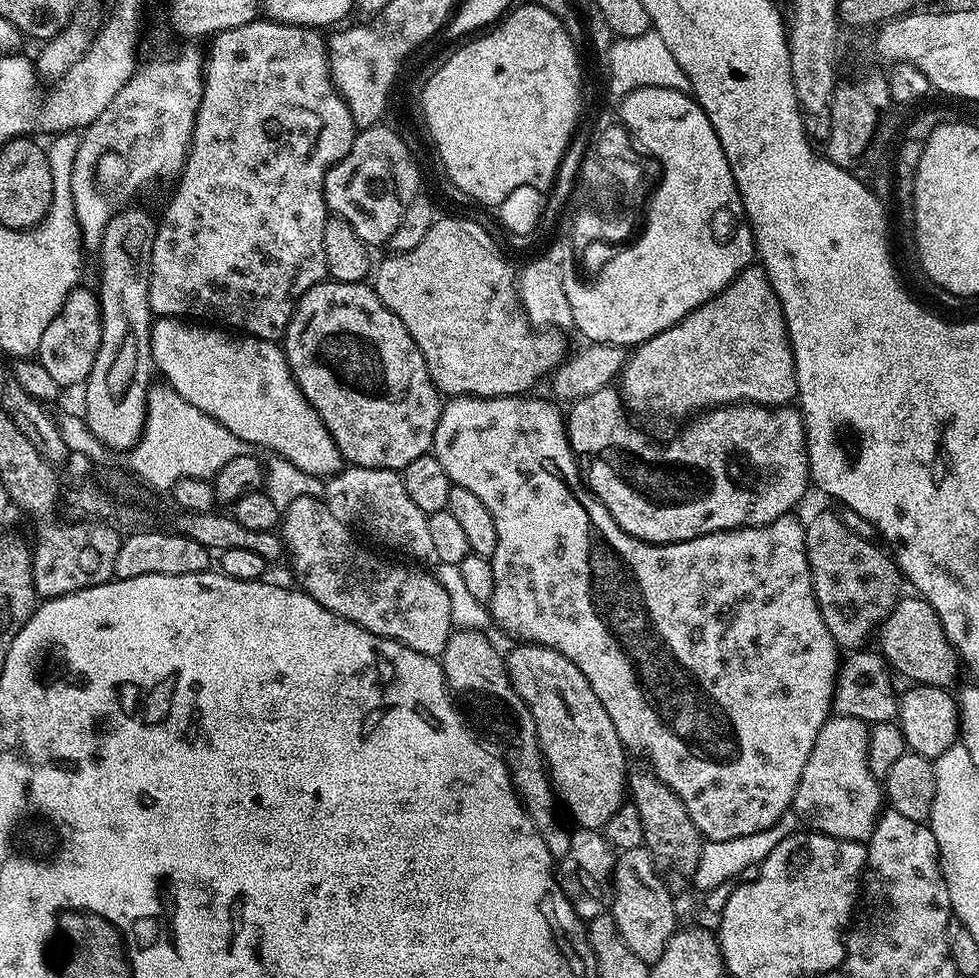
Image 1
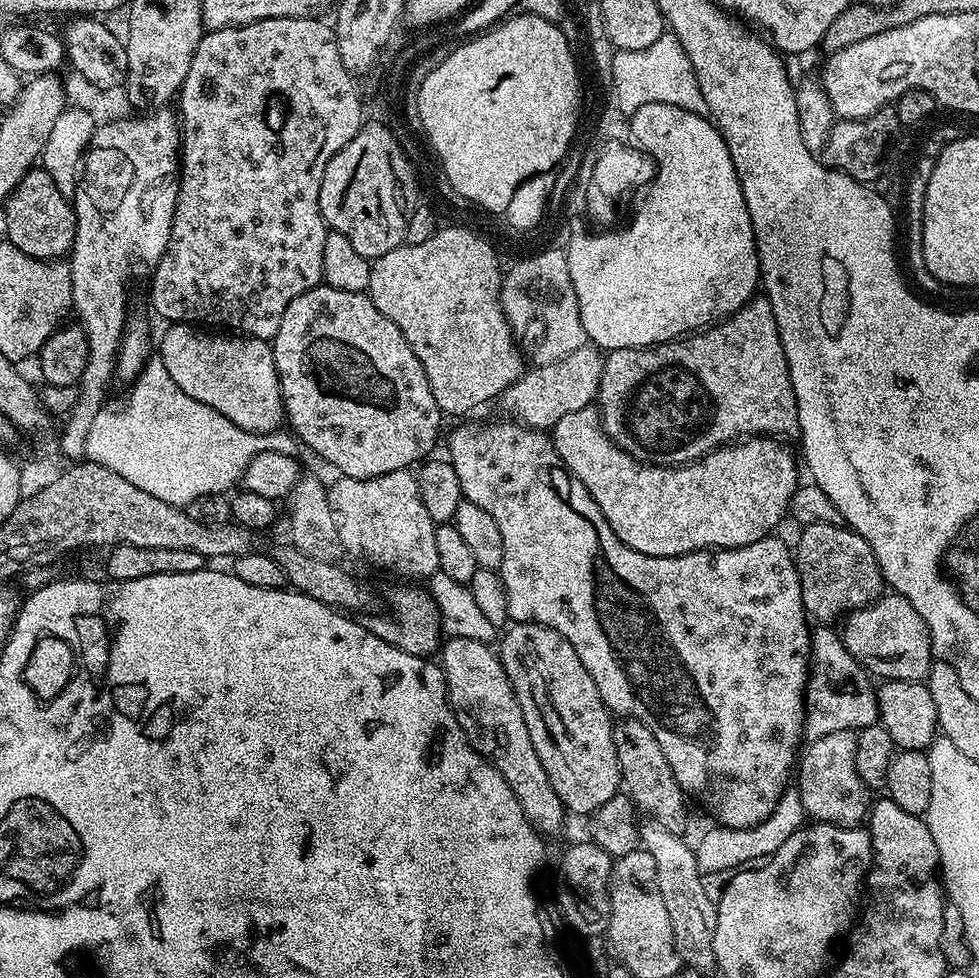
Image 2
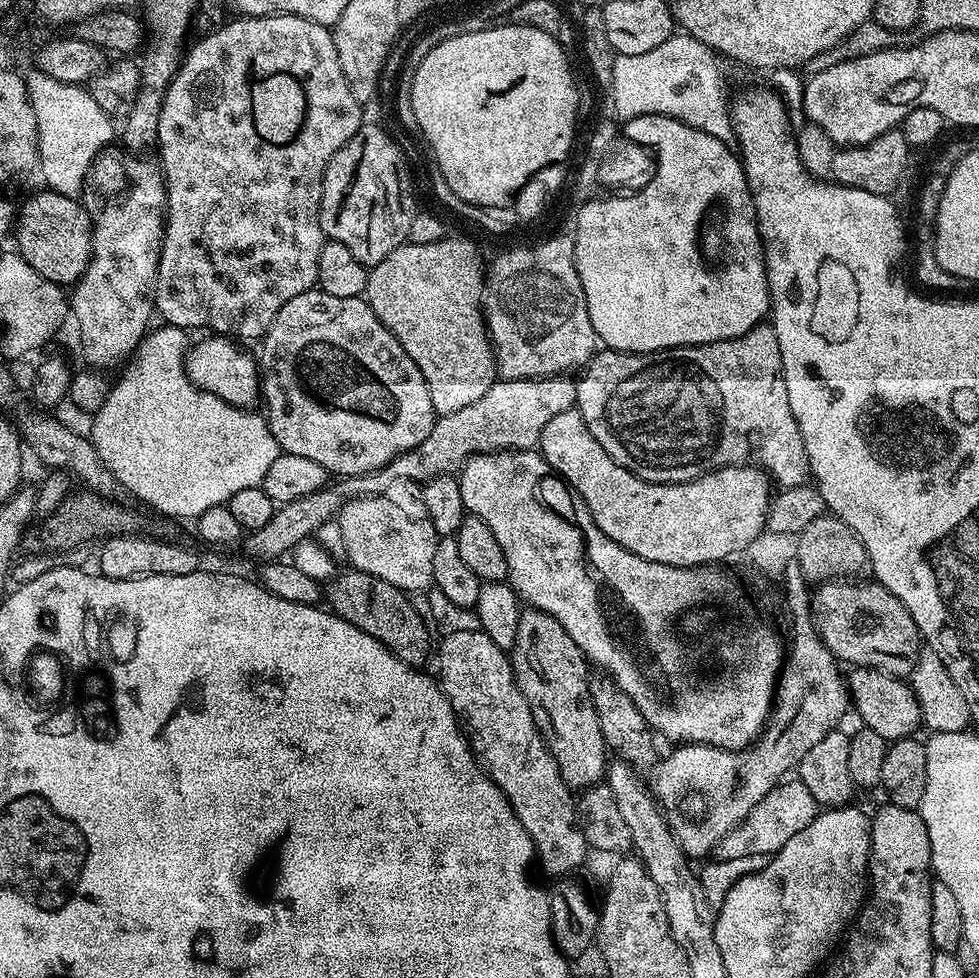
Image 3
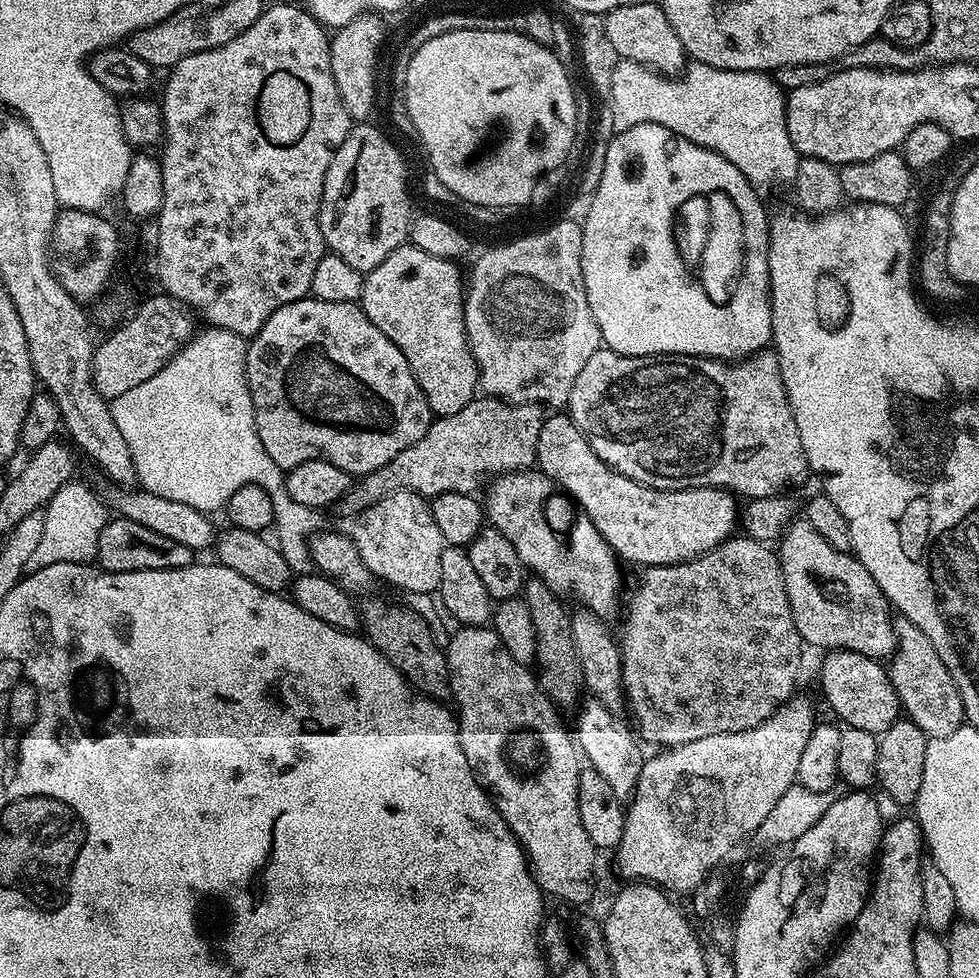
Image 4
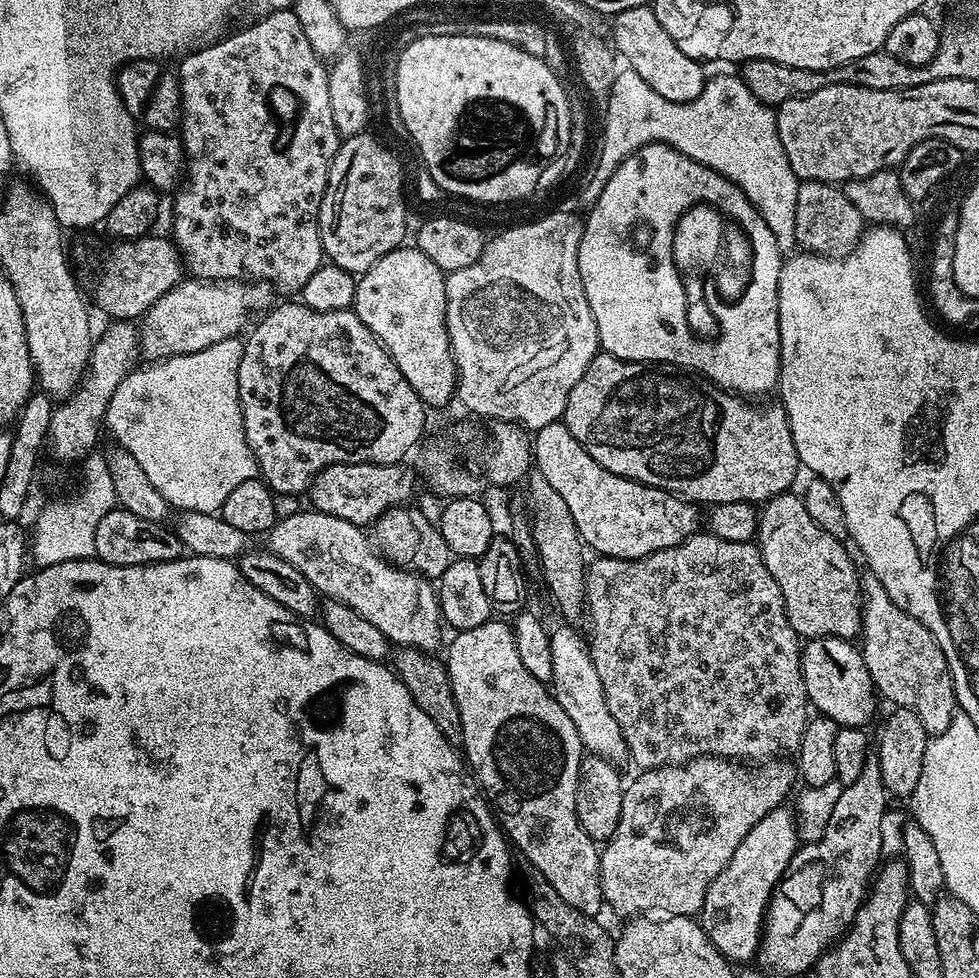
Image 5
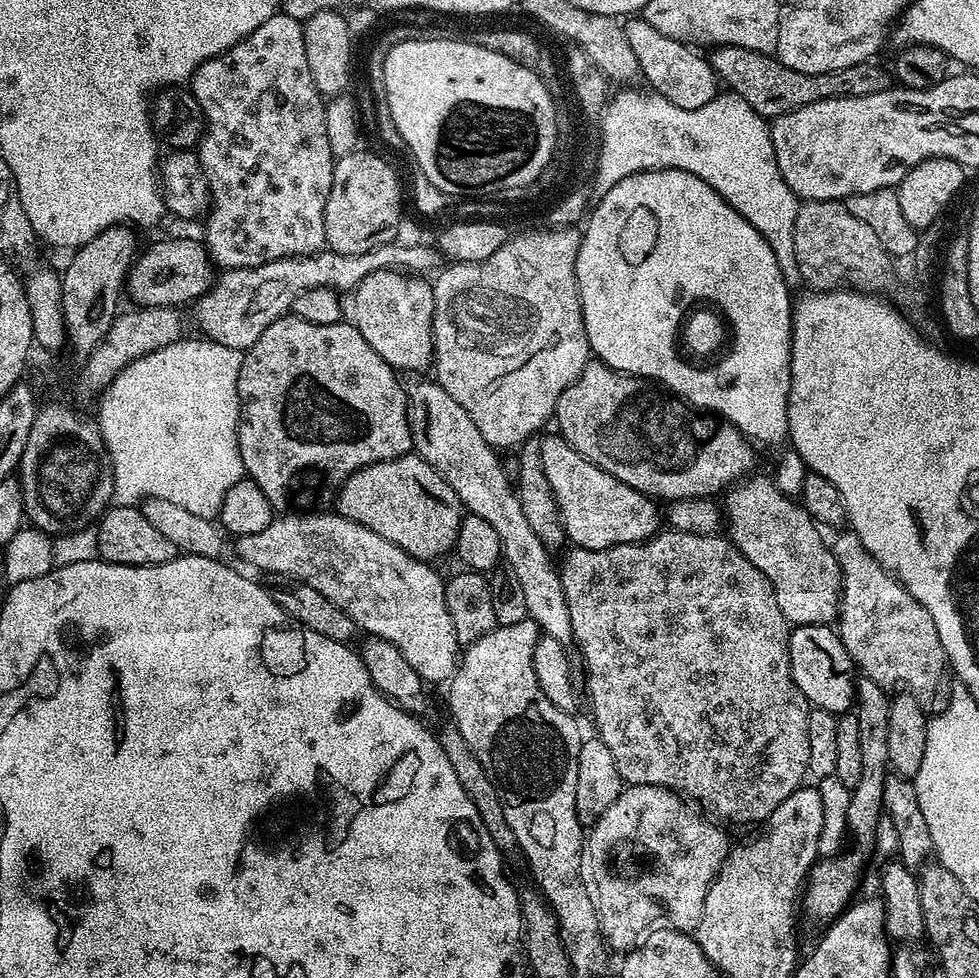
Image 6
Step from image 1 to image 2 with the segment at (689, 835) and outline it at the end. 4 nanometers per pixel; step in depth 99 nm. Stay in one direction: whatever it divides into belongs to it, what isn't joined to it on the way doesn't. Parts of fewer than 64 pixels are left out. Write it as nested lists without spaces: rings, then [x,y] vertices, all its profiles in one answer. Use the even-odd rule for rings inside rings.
[[[620,718],[615,721],[612,733],[614,734],[614,746],[618,750],[618,766],[623,791],[636,803],[637,809],[649,821],[661,824],[670,832],[683,833],[685,831],[683,828],[688,824],[687,802],[689,801],[674,778],[674,770],[670,770],[670,762],[666,762],[666,754],[662,754],[662,746],[658,746],[658,738],[650,734],[650,726],[646,726],[641,720]]]

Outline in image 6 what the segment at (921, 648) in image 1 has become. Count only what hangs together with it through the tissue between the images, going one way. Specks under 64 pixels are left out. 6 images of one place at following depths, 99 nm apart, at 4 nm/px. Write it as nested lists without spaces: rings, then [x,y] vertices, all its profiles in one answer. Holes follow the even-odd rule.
[[[756,475],[739,481],[723,497],[727,539],[766,574],[778,598],[778,610],[782,610],[789,625],[831,625],[840,615],[840,567],[829,541],[820,537],[821,529],[803,503],[778,490],[769,477],[767,480]]]

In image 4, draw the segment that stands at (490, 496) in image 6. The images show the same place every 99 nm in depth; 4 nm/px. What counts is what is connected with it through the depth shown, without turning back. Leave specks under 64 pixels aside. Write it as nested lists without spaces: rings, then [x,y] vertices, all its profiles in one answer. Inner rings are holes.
[[[588,698],[579,705],[579,708],[574,739],[583,759],[594,770],[598,770],[598,774],[602,774],[603,780],[614,789],[614,794],[618,794],[621,802],[627,801],[636,791],[636,783],[642,774],[642,766],[646,759],[645,753],[640,753],[641,741],[633,735],[630,728],[628,733],[627,726],[620,721],[621,717],[615,712],[606,710],[602,702]]]

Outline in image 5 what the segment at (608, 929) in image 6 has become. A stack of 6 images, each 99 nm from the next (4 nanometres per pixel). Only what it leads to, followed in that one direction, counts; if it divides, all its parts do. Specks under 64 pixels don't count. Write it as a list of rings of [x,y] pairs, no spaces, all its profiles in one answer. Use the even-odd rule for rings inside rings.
[[[699,756],[698,758],[694,758],[693,760],[688,760],[685,764],[667,764],[665,768],[649,768],[647,770],[641,771],[639,773],[640,777],[637,778],[636,781],[633,782],[633,784],[629,783],[627,787],[625,787],[624,790],[624,797],[622,798],[622,818],[618,822],[618,830],[614,830],[614,834],[612,835],[611,840],[607,841],[599,849],[600,853],[600,885],[602,886],[602,890],[604,891],[604,900],[608,901],[617,909],[617,911],[621,914],[627,914],[627,912],[630,912],[628,914],[664,914],[669,911],[668,908],[668,887],[672,884],[672,876],[681,876],[682,879],[685,880],[686,883],[692,884],[692,888],[694,891],[696,891],[696,894],[703,894],[707,888],[712,885],[714,882],[714,878],[718,878],[718,874],[722,874],[722,870],[724,867],[728,865],[730,862],[730,858],[734,854],[734,850],[738,850],[738,846],[742,842],[742,838],[746,838],[746,834],[750,834],[750,830],[754,827],[758,821],[763,818],[764,815],[766,815],[767,812],[772,812],[774,809],[781,807],[785,803],[784,799],[788,796],[788,791],[792,788],[792,776],[793,773],[790,771],[788,773],[788,768],[786,765],[784,765],[785,761],[780,758],[773,758],[767,762],[761,763],[759,766],[753,767],[756,768],[751,772],[751,767],[745,766],[743,763],[737,762],[735,759],[732,758],[725,758],[722,756]]]

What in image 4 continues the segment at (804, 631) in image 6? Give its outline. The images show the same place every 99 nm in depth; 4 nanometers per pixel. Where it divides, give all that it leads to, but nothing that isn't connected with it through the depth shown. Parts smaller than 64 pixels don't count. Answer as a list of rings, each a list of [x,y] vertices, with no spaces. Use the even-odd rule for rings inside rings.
[[[832,650],[825,656],[828,657],[820,664],[820,688],[837,721],[844,720],[840,722],[849,728],[879,734],[901,719],[900,699],[890,682],[887,667],[881,661],[871,660],[866,654],[843,650]]]

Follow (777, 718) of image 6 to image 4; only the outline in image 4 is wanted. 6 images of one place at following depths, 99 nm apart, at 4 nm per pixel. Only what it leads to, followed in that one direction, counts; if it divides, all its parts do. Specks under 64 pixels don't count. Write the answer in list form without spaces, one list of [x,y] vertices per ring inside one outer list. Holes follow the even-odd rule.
[[[736,534],[714,546],[714,550],[703,552],[693,560],[645,567],[641,571],[644,573],[641,574],[640,581],[629,592],[627,589],[626,603],[622,608],[624,625],[620,628],[620,636],[618,632],[618,647],[626,708],[629,713],[632,711],[632,716],[636,719],[635,731],[641,741],[649,740],[652,744],[660,744],[656,746],[676,748],[686,742],[698,742],[698,738],[710,738],[710,734],[745,732],[766,722],[766,718],[770,718],[787,700],[797,695],[796,683],[800,680],[800,667],[804,664],[806,645],[801,640],[794,626],[794,618],[790,614],[790,602],[780,573],[780,557],[773,549],[771,552],[770,548],[767,543],[748,535]]]

